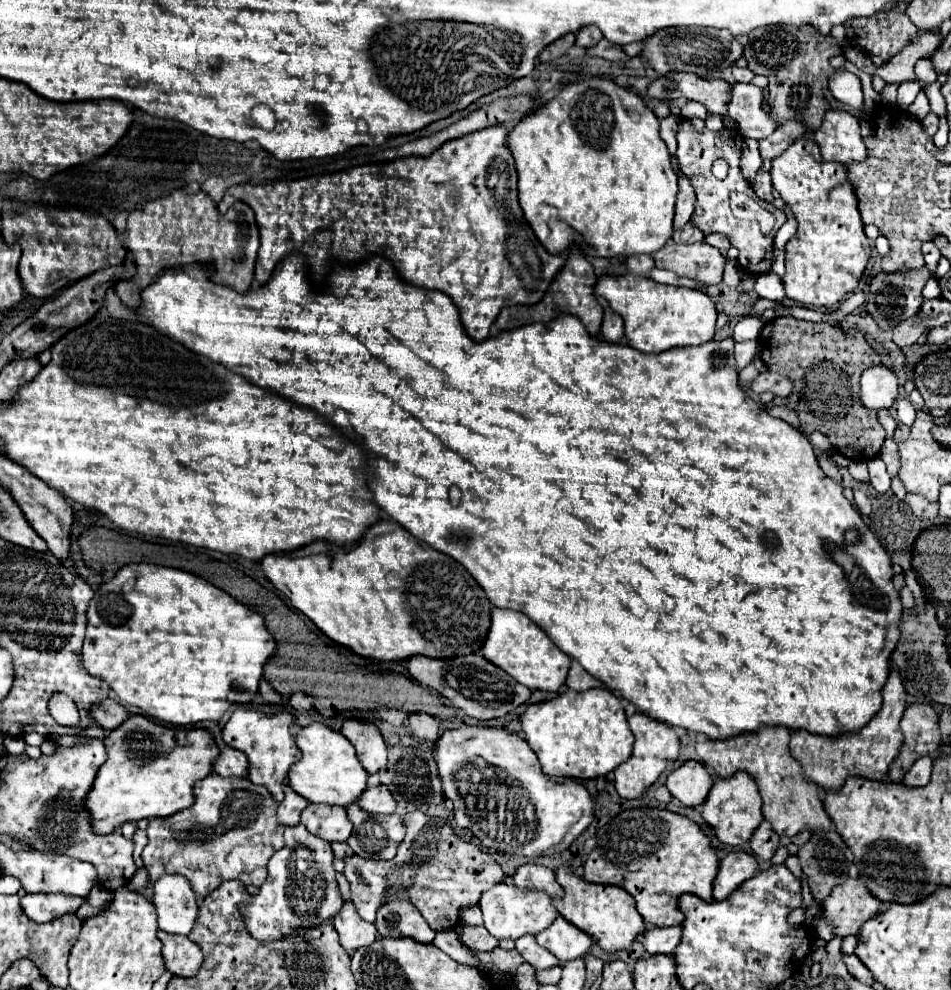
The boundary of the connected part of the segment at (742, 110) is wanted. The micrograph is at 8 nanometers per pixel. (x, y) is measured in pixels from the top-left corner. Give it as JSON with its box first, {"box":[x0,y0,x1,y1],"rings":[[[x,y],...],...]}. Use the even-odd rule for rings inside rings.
{"box":[727,83,777,137],"rings":[[[733,83],[727,113],[739,123],[743,137],[769,137],[777,123],[763,111],[763,91],[751,83]]]}

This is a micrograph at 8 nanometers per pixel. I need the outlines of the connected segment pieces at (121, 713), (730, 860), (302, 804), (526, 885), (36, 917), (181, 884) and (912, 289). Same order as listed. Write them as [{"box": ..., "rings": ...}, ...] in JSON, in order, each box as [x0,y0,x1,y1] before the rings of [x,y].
[{"box":[91,699,129,731],"rings":[[[105,699],[105,701],[97,703],[97,705],[93,705],[93,707],[91,707],[91,715],[93,715],[93,717],[101,723],[101,727],[107,729],[107,731],[119,727],[119,725],[125,721],[125,717],[129,717],[127,709],[125,709],[123,705],[119,705],[117,701],[113,701],[113,699]]]},{"box":[713,851,759,901],"rings":[[[731,851],[727,857],[721,859],[719,873],[713,885],[713,899],[715,901],[727,899],[739,885],[743,885],[743,881],[755,877],[757,871],[759,867],[753,855],[745,851]]]},{"box":[277,785,309,825],"rings":[[[283,785],[283,791],[285,791],[285,799],[277,807],[279,823],[297,825],[299,823],[299,813],[309,805],[309,801],[305,797],[299,797],[295,791],[291,791],[289,785]]]},{"box":[513,863,563,897],"rings":[[[525,863],[525,865],[517,867],[517,871],[513,875],[513,883],[523,889],[543,889],[551,897],[563,895],[561,885],[555,881],[555,873],[537,863]]]},{"box":[21,893,83,923],"rings":[[[35,893],[35,895],[25,895],[21,899],[21,907],[25,915],[35,923],[47,923],[65,913],[75,913],[81,903],[83,899],[61,895],[61,893],[49,893],[49,895]]]},{"box":[153,875,199,935],"rings":[[[163,875],[155,883],[153,903],[159,929],[175,935],[189,935],[197,921],[199,903],[191,883],[179,875]]]},{"box":[863,265,931,329],"rings":[[[927,265],[919,269],[907,269],[907,273],[877,273],[869,283],[869,293],[863,303],[863,309],[875,317],[881,329],[891,329],[899,323],[899,319],[907,319],[919,311],[919,305],[923,301],[923,287],[931,279],[931,273]]]}]

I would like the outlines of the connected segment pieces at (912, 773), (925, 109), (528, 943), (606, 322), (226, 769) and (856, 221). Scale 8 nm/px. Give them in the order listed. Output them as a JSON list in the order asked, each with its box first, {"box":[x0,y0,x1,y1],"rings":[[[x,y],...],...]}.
[{"box":[903,757,931,785],"rings":[[[921,757],[911,765],[911,769],[903,781],[905,781],[905,785],[927,785],[929,777],[931,777],[931,759]]]},{"box":[909,91,929,119],"rings":[[[919,91],[919,95],[917,95],[917,99],[909,105],[909,115],[913,115],[913,117],[917,117],[917,119],[923,119],[927,113],[929,113],[929,101],[927,101],[927,95],[923,93],[923,91]]]},{"box":[515,935,557,969],"rings":[[[523,935],[515,941],[515,949],[523,955],[527,963],[531,963],[535,969],[549,969],[557,965],[557,957],[553,953],[547,953],[537,941],[535,935]]]},{"box":[601,309,623,343],"rings":[[[605,309],[605,317],[601,323],[601,337],[613,343],[623,339],[623,319],[613,309]]]},{"box":[213,747,249,777],"rings":[[[225,747],[213,765],[213,773],[221,777],[247,777],[247,769],[249,769],[247,755],[231,747]]]},{"box":[771,137,871,307],"rings":[[[799,137],[789,149],[773,161],[771,167],[773,187],[779,191],[781,199],[791,207],[799,227],[793,239],[785,245],[785,267],[787,273],[783,277],[785,295],[803,305],[817,305],[817,307],[831,307],[843,299],[845,293],[853,291],[859,283],[859,277],[871,257],[871,245],[863,231],[863,221],[859,217],[859,201],[855,197],[855,187],[847,177],[847,167],[843,163],[825,161],[819,153],[819,147],[807,139]]]}]

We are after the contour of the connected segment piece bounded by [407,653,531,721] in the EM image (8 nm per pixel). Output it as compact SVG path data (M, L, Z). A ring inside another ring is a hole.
M469 653L467 657L453 657L451 661L437 661L433 657L409 657L407 669L409 675L421 685L435 689L463 713L481 721L503 717L505 713L513 711L517 705L525 703L531 697L529 687L513 681L503 669L495 667L479 653Z

